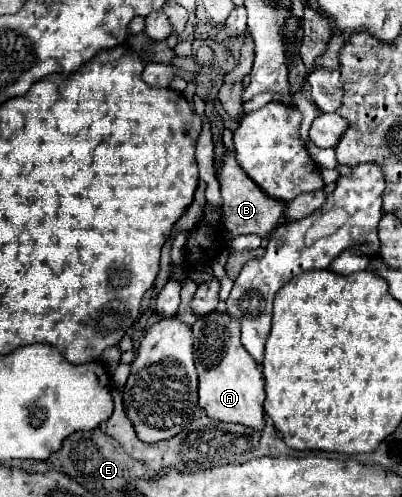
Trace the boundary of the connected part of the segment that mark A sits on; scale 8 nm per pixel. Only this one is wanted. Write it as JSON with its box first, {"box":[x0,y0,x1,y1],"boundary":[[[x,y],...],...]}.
{"box":[192,311,264,429],"boundary":[[[214,311],[198,317],[192,325],[194,363],[198,371],[198,405],[210,419],[240,423],[250,429],[264,429],[264,379],[258,363],[240,343],[240,321],[226,311]]]}

